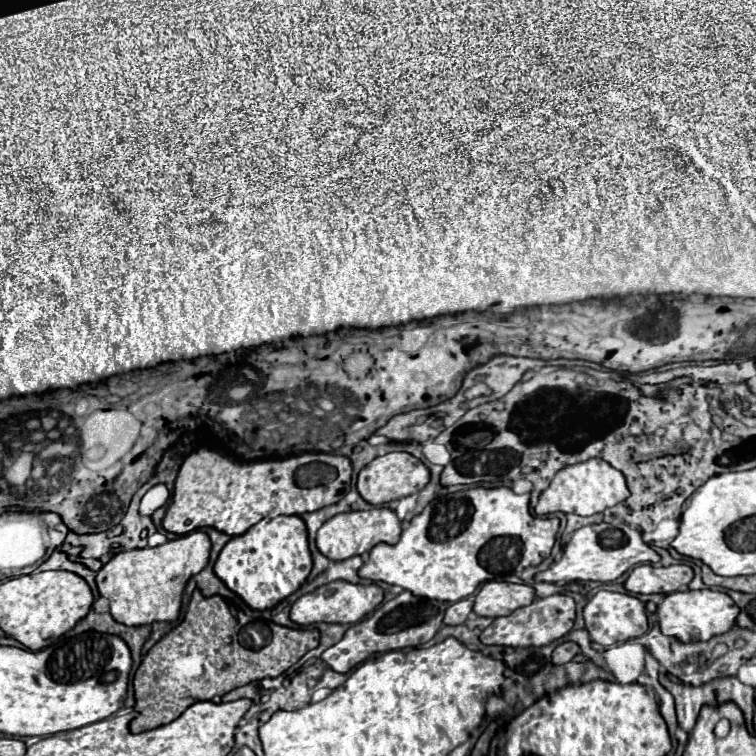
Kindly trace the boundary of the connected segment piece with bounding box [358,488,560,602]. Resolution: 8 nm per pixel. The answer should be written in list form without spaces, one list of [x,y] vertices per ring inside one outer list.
[[[470,488],[470,490],[462,490],[462,492],[456,492],[456,494],[448,494],[448,496],[438,498],[436,508],[434,508],[434,500],[432,500],[424,508],[424,512],[416,514],[410,520],[408,528],[402,530],[402,536],[400,536],[398,544],[394,544],[394,546],[390,546],[390,544],[374,546],[370,550],[368,562],[360,568],[358,574],[360,574],[360,578],[372,580],[372,582],[386,582],[386,584],[402,586],[404,590],[412,592],[418,598],[458,602],[458,600],[474,594],[480,584],[494,578],[494,574],[488,572],[480,564],[478,552],[492,538],[504,536],[504,540],[508,542],[506,548],[518,548],[522,552],[518,564],[514,566],[516,574],[520,576],[520,572],[524,568],[538,566],[544,558],[550,556],[550,550],[554,546],[554,540],[556,540],[558,526],[560,526],[558,518],[532,516],[530,510],[528,510],[528,500],[530,500],[530,494],[514,494],[510,488]]]

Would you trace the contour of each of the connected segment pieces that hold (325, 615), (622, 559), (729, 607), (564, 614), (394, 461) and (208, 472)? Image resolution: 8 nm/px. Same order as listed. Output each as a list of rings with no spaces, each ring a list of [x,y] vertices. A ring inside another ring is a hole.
[[[344,580],[330,582],[326,586],[320,586],[314,592],[308,592],[300,596],[294,606],[290,608],[290,620],[294,620],[298,626],[310,626],[318,622],[330,622],[330,624],[356,624],[366,614],[376,610],[384,600],[384,592],[378,584],[352,584]]]
[[[620,522],[620,524],[598,524],[598,534],[592,526],[584,526],[572,534],[572,540],[564,546],[564,554],[560,562],[554,562],[546,572],[534,576],[536,582],[554,582],[554,584],[568,584],[568,582],[584,582],[584,580],[598,580],[598,582],[614,582],[626,570],[638,564],[656,564],[660,556],[642,540],[642,534]]]
[[[704,588],[704,590],[684,590],[684,592],[668,594],[664,602],[658,606],[656,616],[662,634],[674,636],[682,642],[700,642],[726,634],[736,624],[738,612],[740,612],[738,606],[726,592]]]
[[[554,594],[548,598],[536,598],[530,606],[524,606],[520,610],[514,610],[510,616],[496,618],[492,626],[488,626],[480,634],[480,642],[486,646],[512,646],[512,648],[530,648],[530,646],[546,646],[562,636],[566,636],[576,618],[576,606],[574,600],[566,594]]]
[[[390,452],[390,454],[384,454],[380,458],[374,458],[366,468],[360,470],[358,492],[368,504],[384,506],[392,500],[420,492],[428,484],[428,480],[430,480],[430,472],[418,458],[410,456],[408,452]]]
[[[200,448],[198,452],[192,452],[180,466],[180,472],[174,484],[172,504],[166,510],[162,526],[166,532],[172,532],[176,536],[184,536],[200,528],[216,528],[228,536],[240,536],[250,526],[258,524],[262,518],[272,520],[274,516],[280,516],[280,514],[302,516],[304,512],[316,512],[324,506],[336,504],[350,490],[350,476],[352,476],[352,464],[346,456],[300,454],[296,458],[272,460],[272,462],[236,464],[218,452]]]

